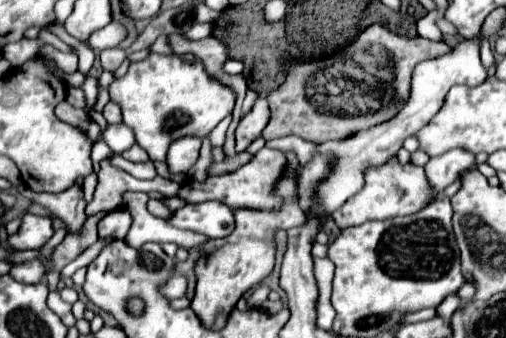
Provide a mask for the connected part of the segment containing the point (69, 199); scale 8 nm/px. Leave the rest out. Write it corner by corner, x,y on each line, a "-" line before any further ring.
18,184
16,190
28,198
30,202
36,202
40,206
44,206
46,210
54,212
68,228
68,232
78,232
82,230
84,222
86,222
86,202
82,198
82,188
80,186
70,186
66,192
58,192
58,194
46,194
46,192
34,192
30,188
24,188
24,184

